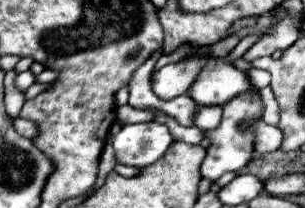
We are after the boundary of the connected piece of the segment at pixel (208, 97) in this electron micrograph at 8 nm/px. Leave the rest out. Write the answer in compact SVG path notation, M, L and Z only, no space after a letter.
M215 57L207 59L207 67L199 73L195 83L189 89L191 99L197 105L225 105L233 97L253 91L253 85L245 71L237 69L227 61L219 61Z

